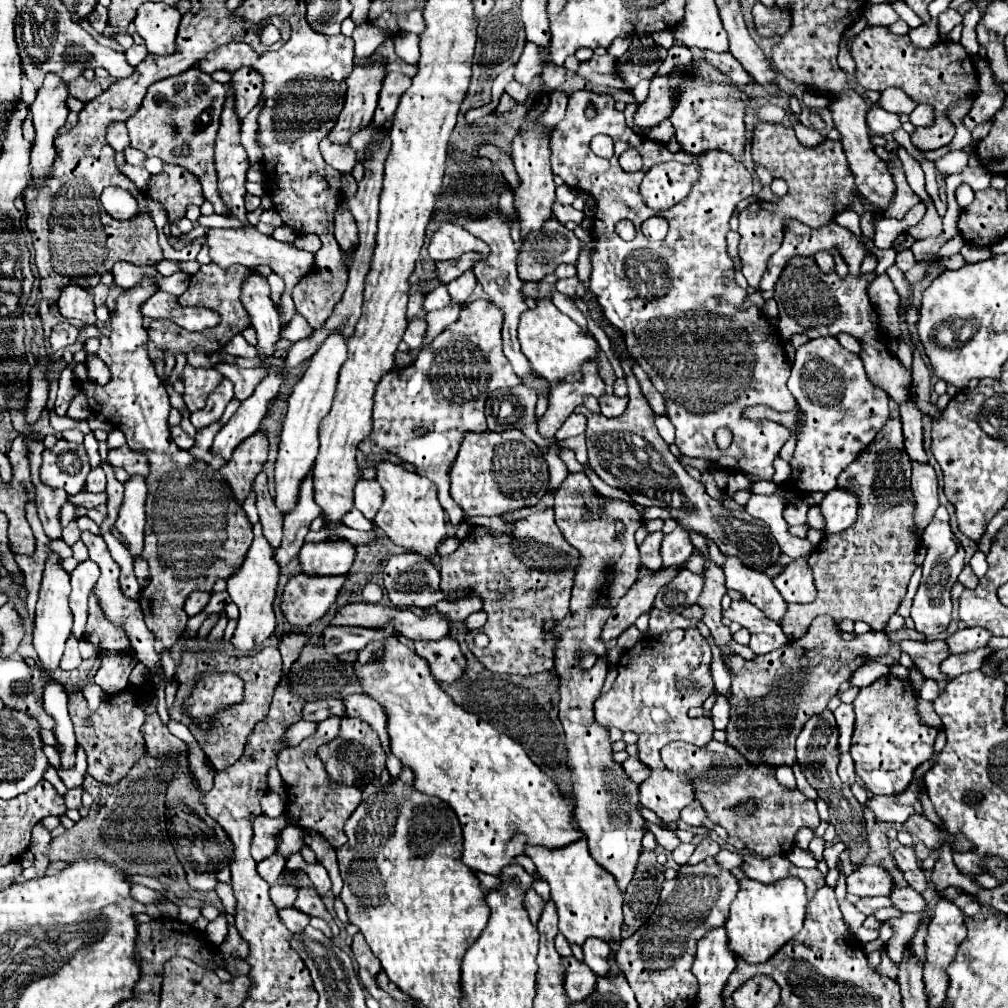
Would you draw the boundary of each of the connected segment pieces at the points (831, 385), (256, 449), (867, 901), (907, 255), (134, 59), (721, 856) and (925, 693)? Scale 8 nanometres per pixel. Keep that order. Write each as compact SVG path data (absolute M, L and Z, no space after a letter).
M824 336L824 338L814 338L802 344L796 350L794 364L792 364L792 374L788 378L788 390L796 396L802 412L804 412L804 428L798 434L798 444L792 460L792 476L790 476L790 486L800 492L804 490L822 490L830 492L836 486L838 474L856 460L856 456L874 440L874 436L882 430L882 426L890 418L890 408L888 408L888 394L882 388L876 388L862 366L862 360L858 354L848 352L846 348L840 346L840 342L834 336Z
M256 432L250 438L246 438L234 450L232 458L220 468L220 474L232 488L234 498L240 506L250 494L250 480L254 480L252 476L262 470L266 458L268 458L268 440L264 438L264 434Z
M876 896L876 898L860 898L856 904L854 904L862 914L870 916L874 910L882 908L882 906L890 906L890 900L888 896Z
M910 249L898 253L896 256L895 265L900 267L902 271L909 270L915 264L916 260L914 259L914 255Z
M132 44L132 46L126 50L126 60L128 60L132 66L138 66L146 56L148 56L148 52L146 52L146 46L142 46L142 44Z
M720 850L714 858L722 868L727 870L739 867L743 862L739 853L733 853L728 850Z
M926 680L924 686L922 686L922 698L928 700L928 702L934 702L934 698L940 694L940 688L934 680Z

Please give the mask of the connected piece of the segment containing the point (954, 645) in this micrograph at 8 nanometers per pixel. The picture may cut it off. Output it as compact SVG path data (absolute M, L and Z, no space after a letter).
M964 628L950 634L944 642L948 644L950 654L964 654L986 646L988 640L990 640L990 632L986 632L984 628Z

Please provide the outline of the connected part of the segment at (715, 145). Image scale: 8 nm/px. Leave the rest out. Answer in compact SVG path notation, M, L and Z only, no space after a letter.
M674 66L668 78L672 86L680 90L680 94L674 96L674 110L670 114L670 122L674 124L680 148L694 158L702 156L708 150L720 150L728 152L734 160L742 160L746 146L744 116L750 102L746 92L728 82L716 82L694 72L686 72L682 66Z

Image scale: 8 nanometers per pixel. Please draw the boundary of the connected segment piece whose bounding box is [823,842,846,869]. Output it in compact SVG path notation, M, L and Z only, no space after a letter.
M838 842L832 847L825 848L823 856L829 869L836 869L839 855L845 850L845 848L846 846L843 842Z

